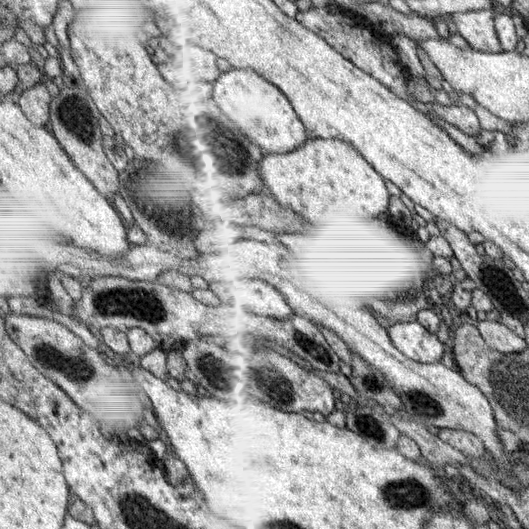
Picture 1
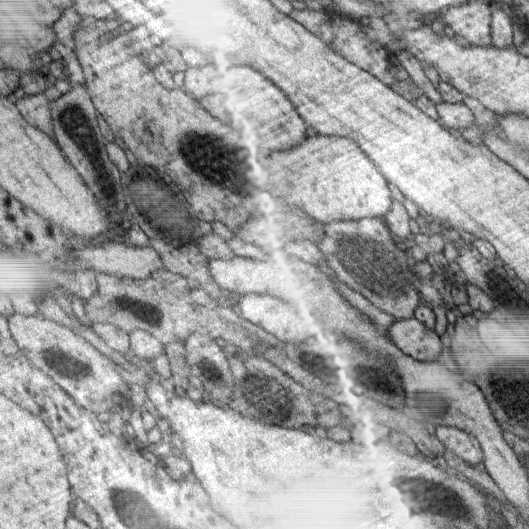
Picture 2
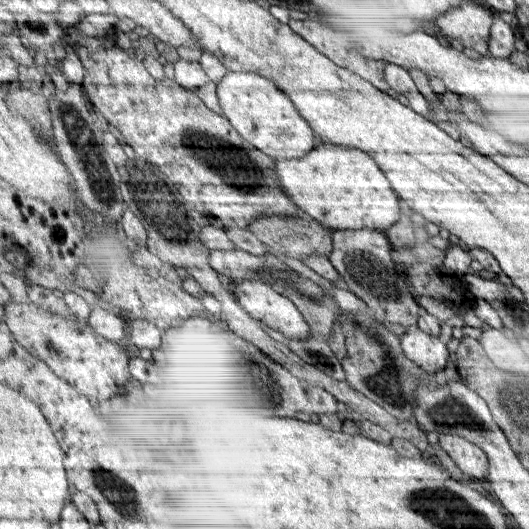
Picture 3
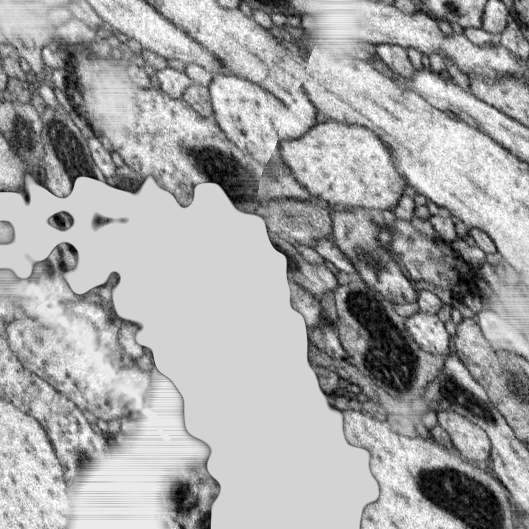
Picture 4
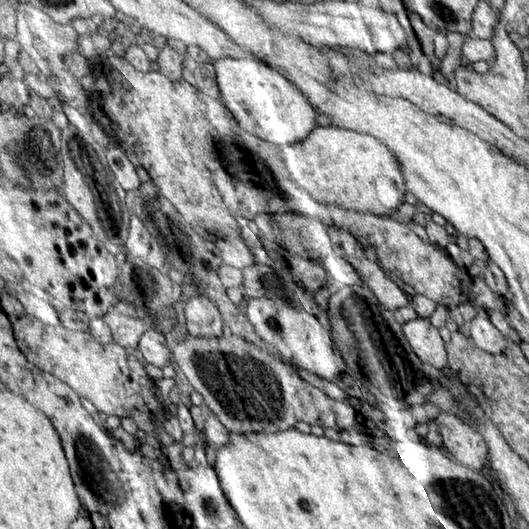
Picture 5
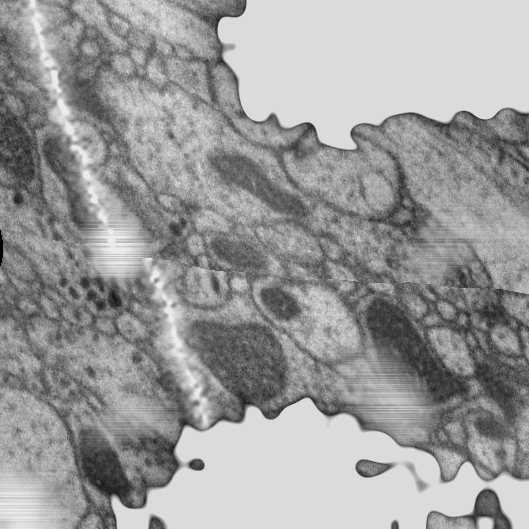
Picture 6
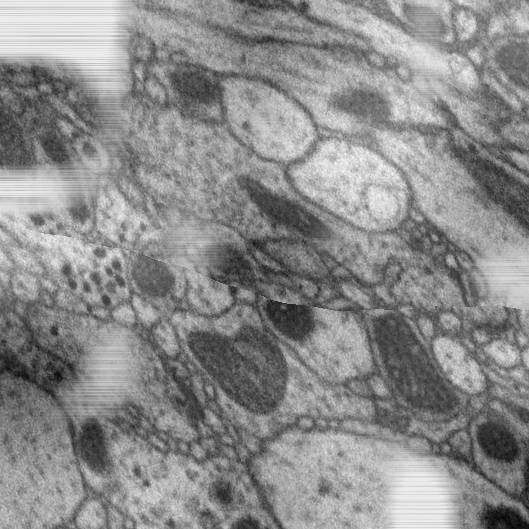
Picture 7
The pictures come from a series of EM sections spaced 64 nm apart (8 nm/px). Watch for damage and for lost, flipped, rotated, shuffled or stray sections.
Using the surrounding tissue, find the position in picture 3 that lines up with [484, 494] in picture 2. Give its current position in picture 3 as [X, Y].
[488, 504]

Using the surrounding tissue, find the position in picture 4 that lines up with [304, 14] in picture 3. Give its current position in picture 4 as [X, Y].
[292, 19]

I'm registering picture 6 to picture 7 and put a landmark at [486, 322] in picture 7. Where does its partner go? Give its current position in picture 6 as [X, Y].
[481, 310]

